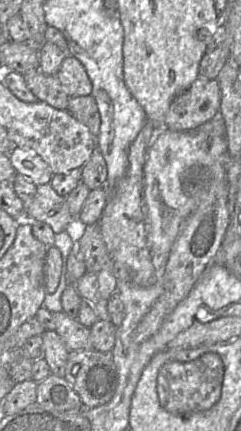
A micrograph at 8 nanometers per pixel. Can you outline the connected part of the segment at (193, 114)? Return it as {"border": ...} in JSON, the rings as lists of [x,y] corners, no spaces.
{"border":[[[198,77],[191,86],[178,94],[165,117],[165,129],[172,131],[189,131],[211,120],[220,112],[221,91],[216,79]]]}

